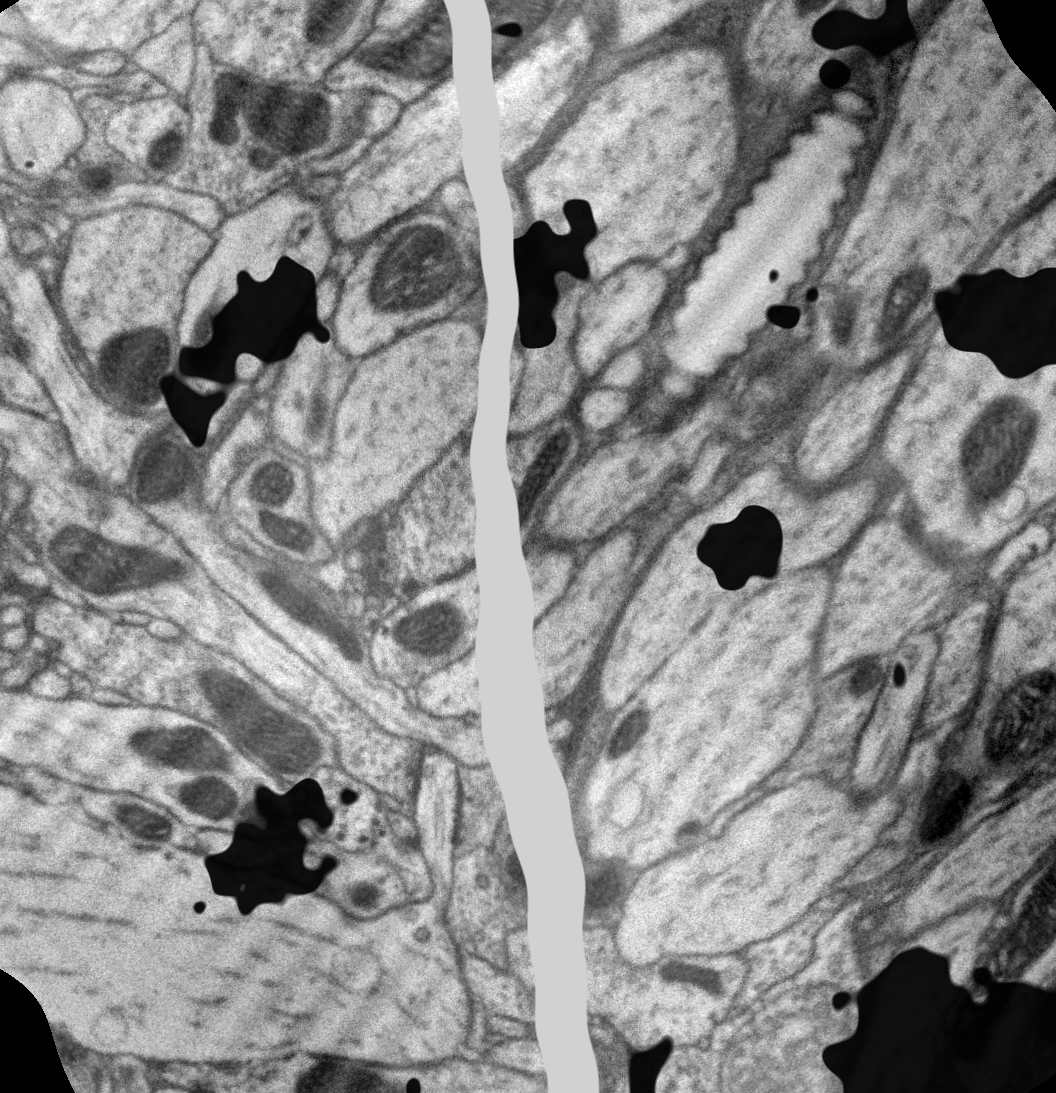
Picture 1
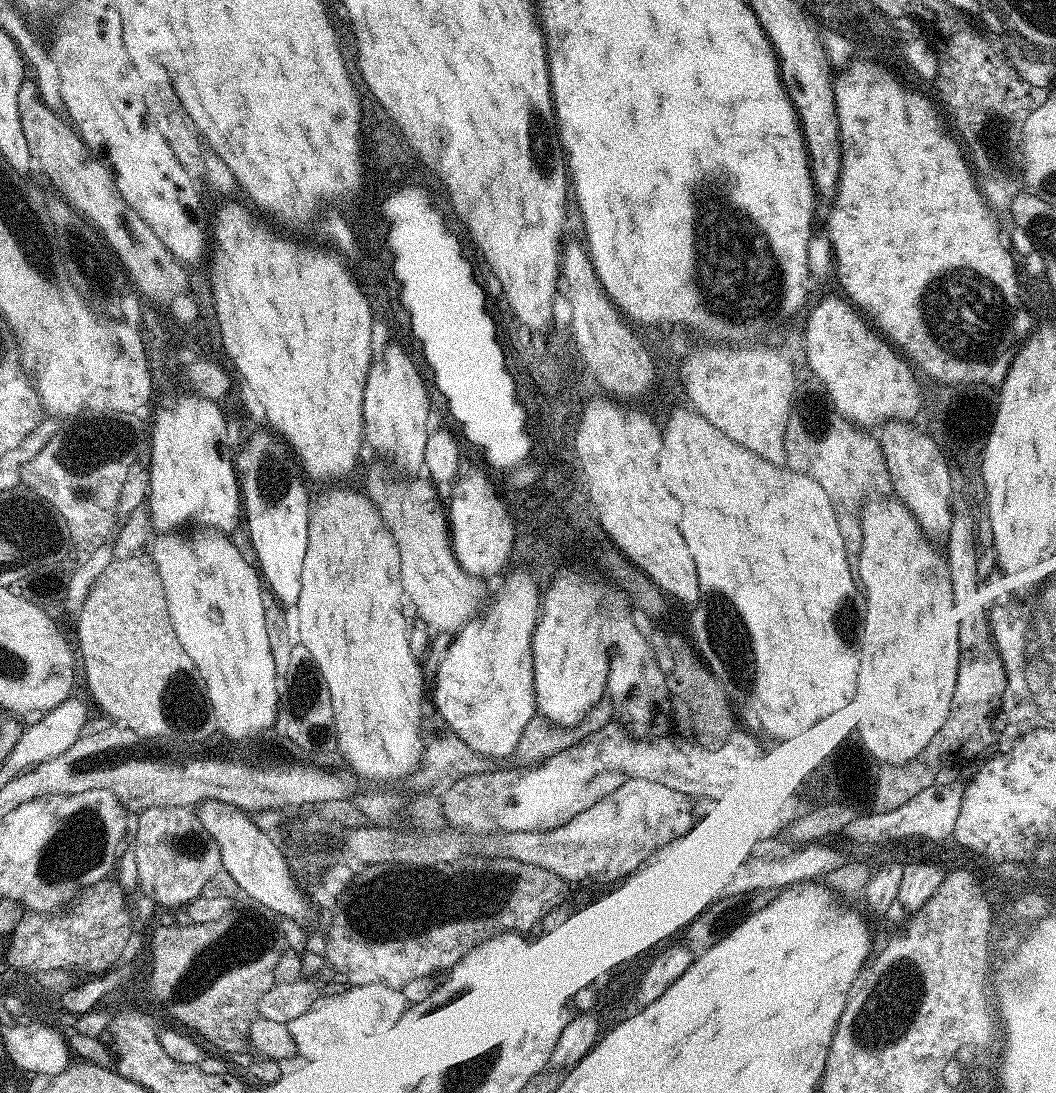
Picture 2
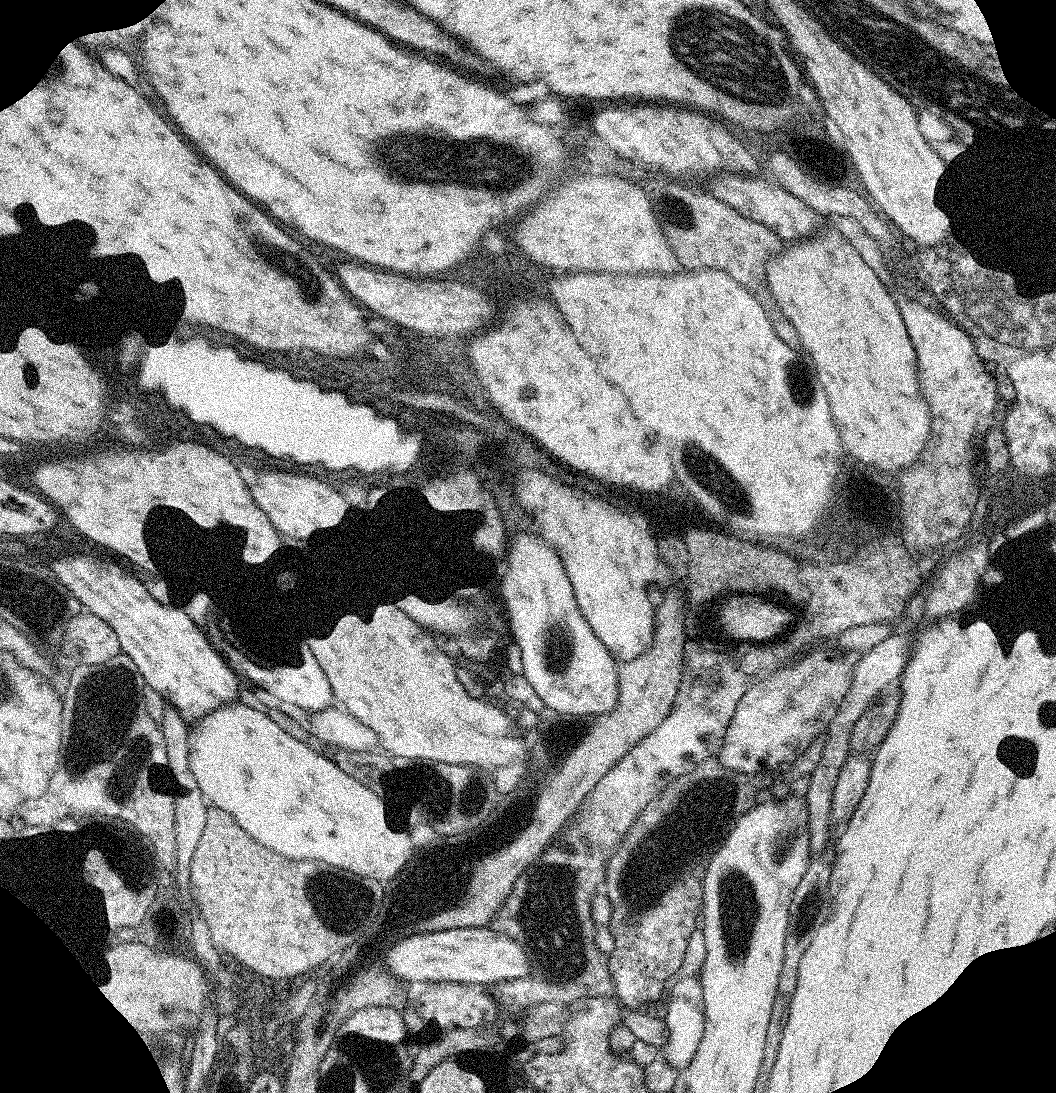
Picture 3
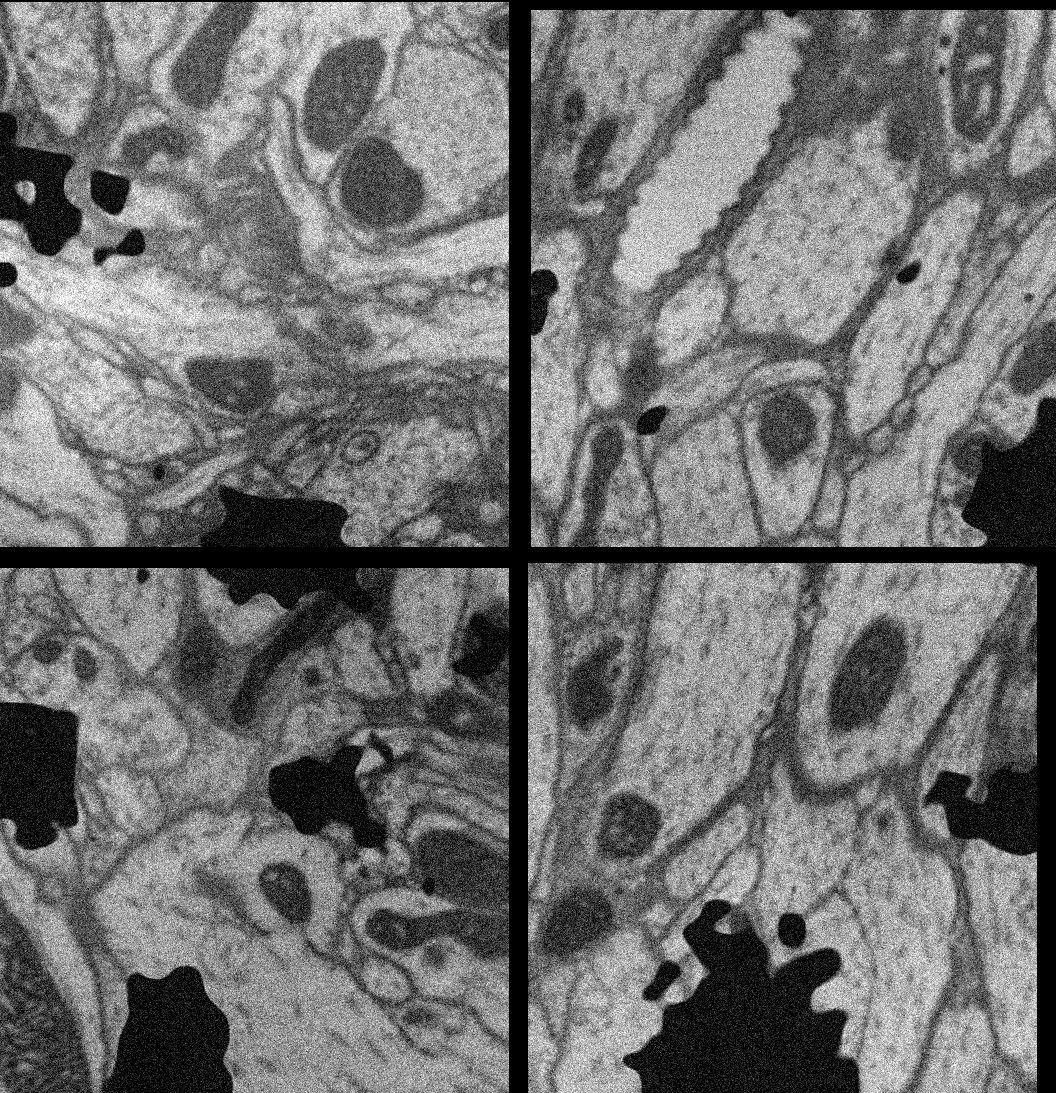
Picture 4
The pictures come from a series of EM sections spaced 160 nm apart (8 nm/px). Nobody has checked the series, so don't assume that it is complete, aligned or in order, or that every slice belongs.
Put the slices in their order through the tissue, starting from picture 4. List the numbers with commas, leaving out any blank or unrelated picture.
4, 1, 3, 2

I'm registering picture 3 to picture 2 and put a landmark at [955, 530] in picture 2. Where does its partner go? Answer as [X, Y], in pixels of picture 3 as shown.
[874, 265]

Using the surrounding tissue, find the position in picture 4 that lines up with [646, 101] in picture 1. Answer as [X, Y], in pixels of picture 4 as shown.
[859, 230]

